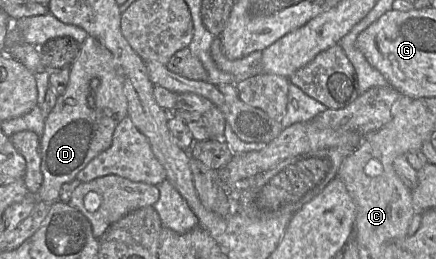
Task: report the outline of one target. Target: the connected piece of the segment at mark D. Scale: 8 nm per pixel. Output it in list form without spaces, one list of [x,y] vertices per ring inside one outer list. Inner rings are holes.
[[[88,36],[70,66],[70,79],[65,92],[58,96],[55,106],[45,119],[40,137],[43,182],[36,194],[38,200],[47,203],[59,200],[62,185],[74,180],[93,158],[111,146],[116,126],[128,116],[123,83],[120,67],[112,53],[97,39]],[[93,78],[100,79],[94,91],[90,88]]]

